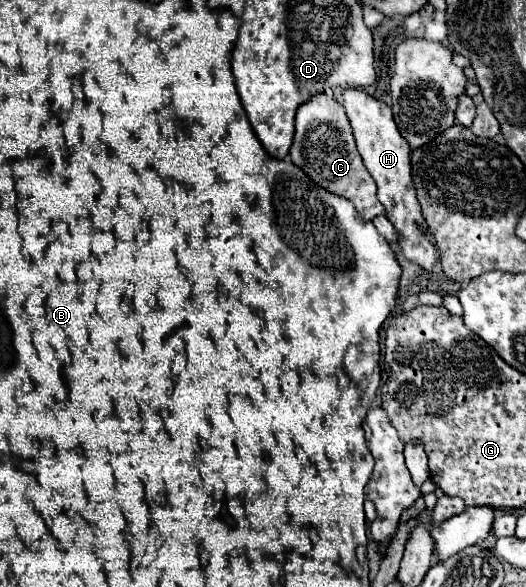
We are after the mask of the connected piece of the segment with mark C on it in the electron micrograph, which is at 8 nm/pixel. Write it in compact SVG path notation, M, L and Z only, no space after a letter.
M321 92L297 110L291 160L299 168L303 168L305 174L321 188L351 200L365 220L373 220L375 216L385 214L383 204L375 196L375 182L357 152L345 108L333 98L333 94Z

